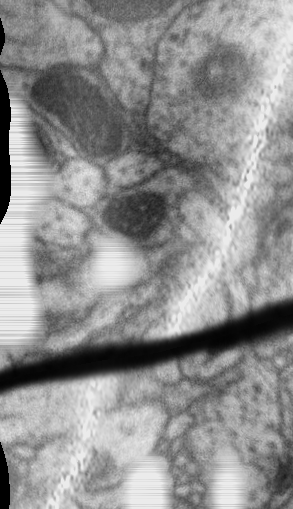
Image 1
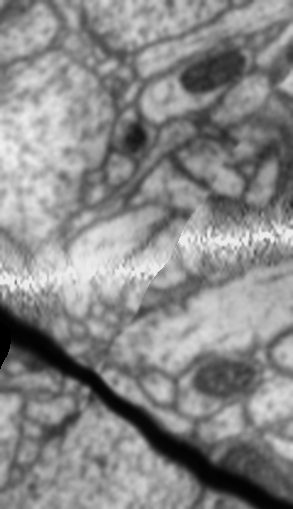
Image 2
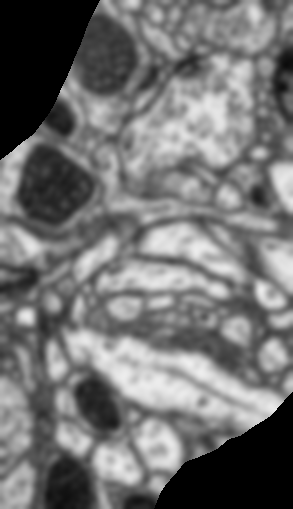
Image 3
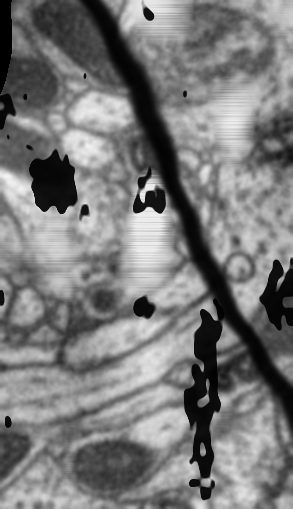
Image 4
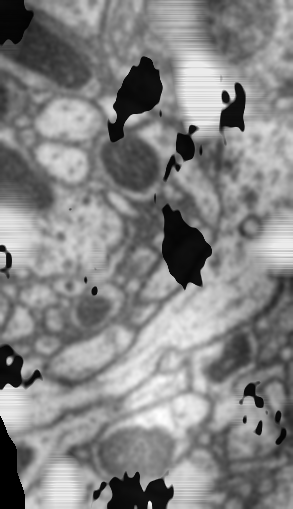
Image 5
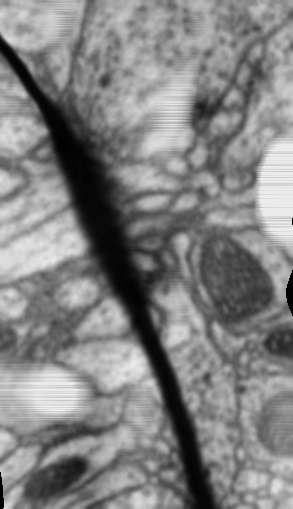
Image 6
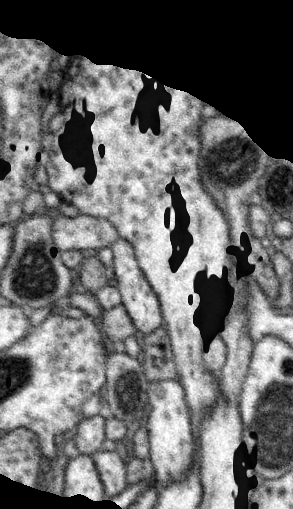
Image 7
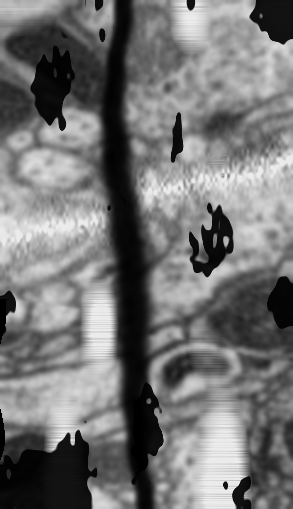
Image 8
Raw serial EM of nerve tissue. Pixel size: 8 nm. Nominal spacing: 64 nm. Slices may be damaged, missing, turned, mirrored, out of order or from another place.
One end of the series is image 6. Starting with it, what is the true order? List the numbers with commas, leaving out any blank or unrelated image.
6, 2, 3, 1, 8, 4, 5, 7

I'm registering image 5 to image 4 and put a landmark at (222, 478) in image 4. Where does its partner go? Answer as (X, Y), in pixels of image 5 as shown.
(230, 465)

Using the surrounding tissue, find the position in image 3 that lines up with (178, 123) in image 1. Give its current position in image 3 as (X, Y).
(15, 430)

